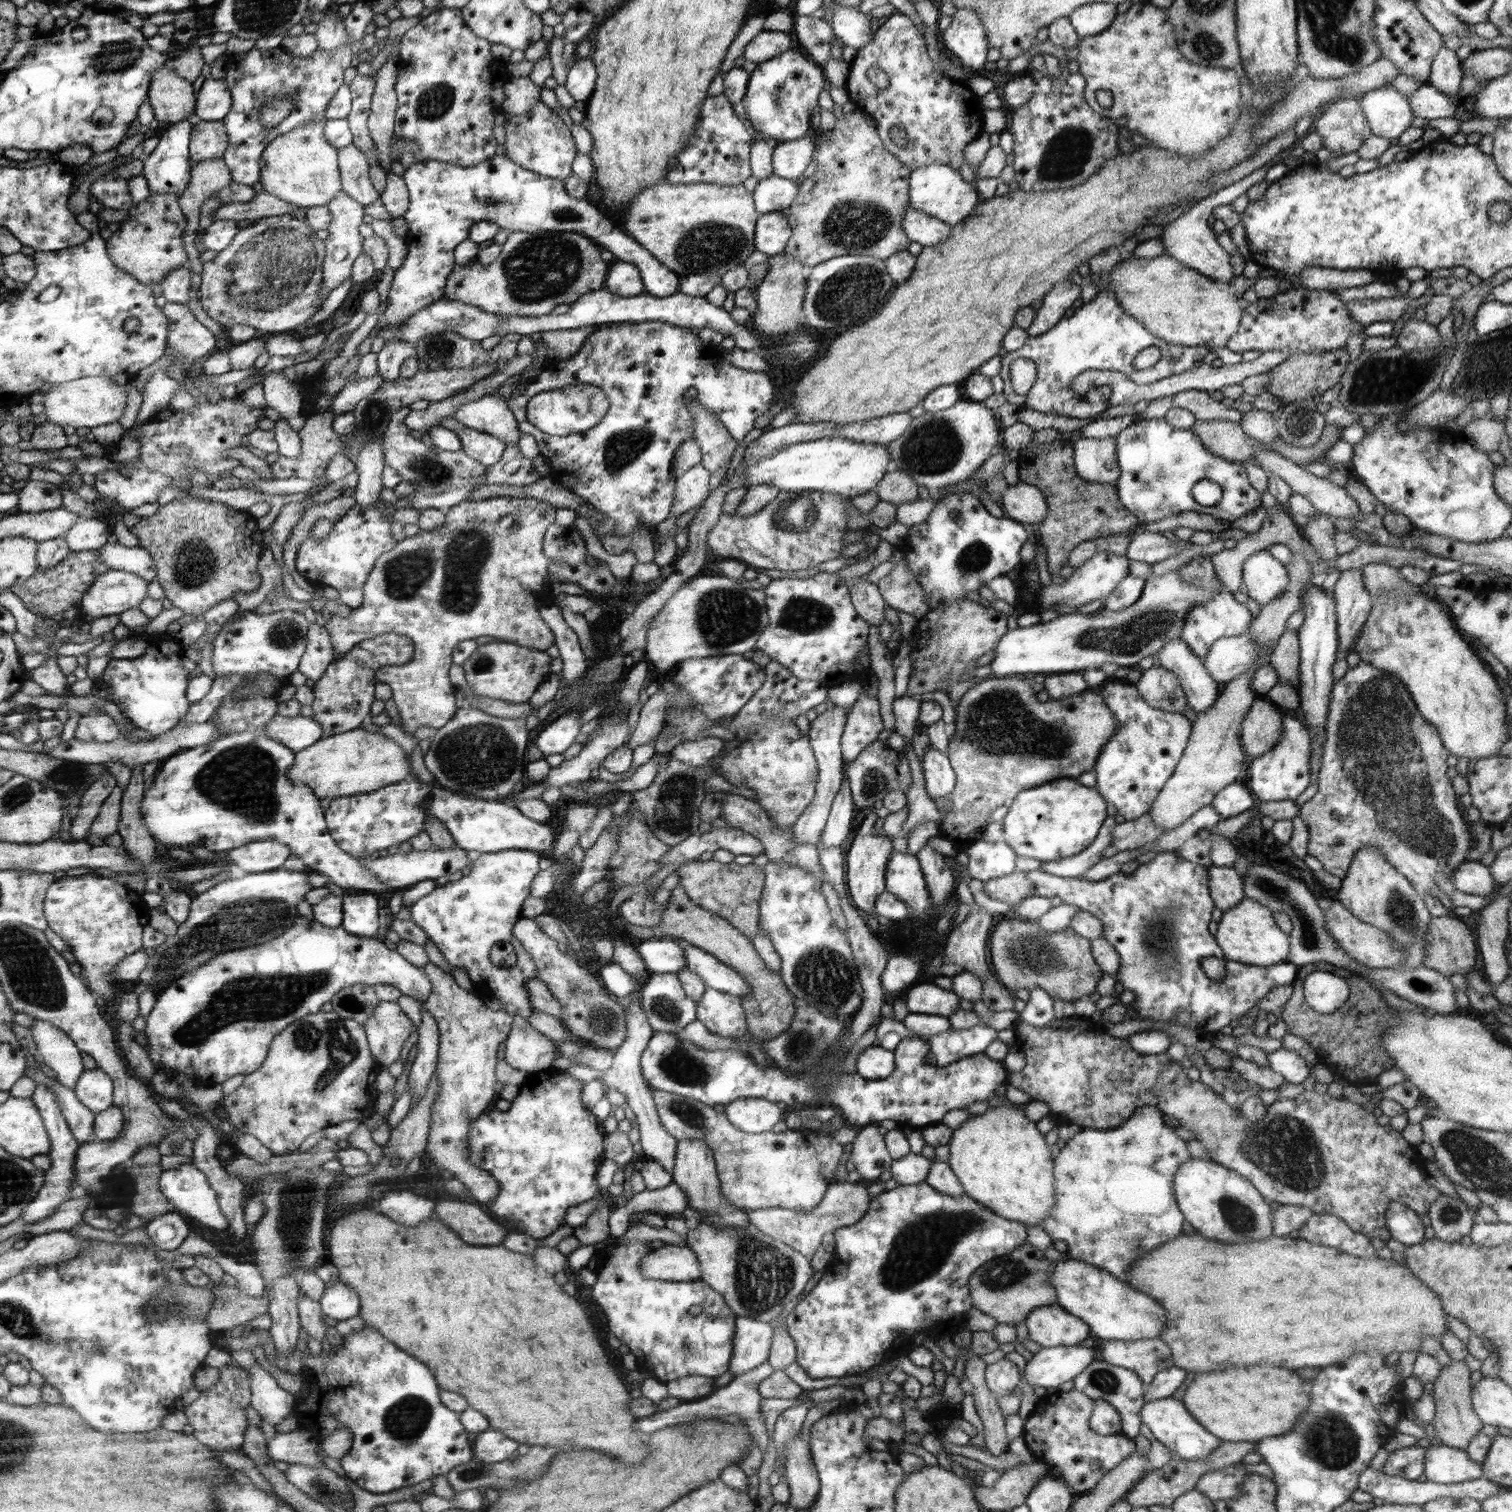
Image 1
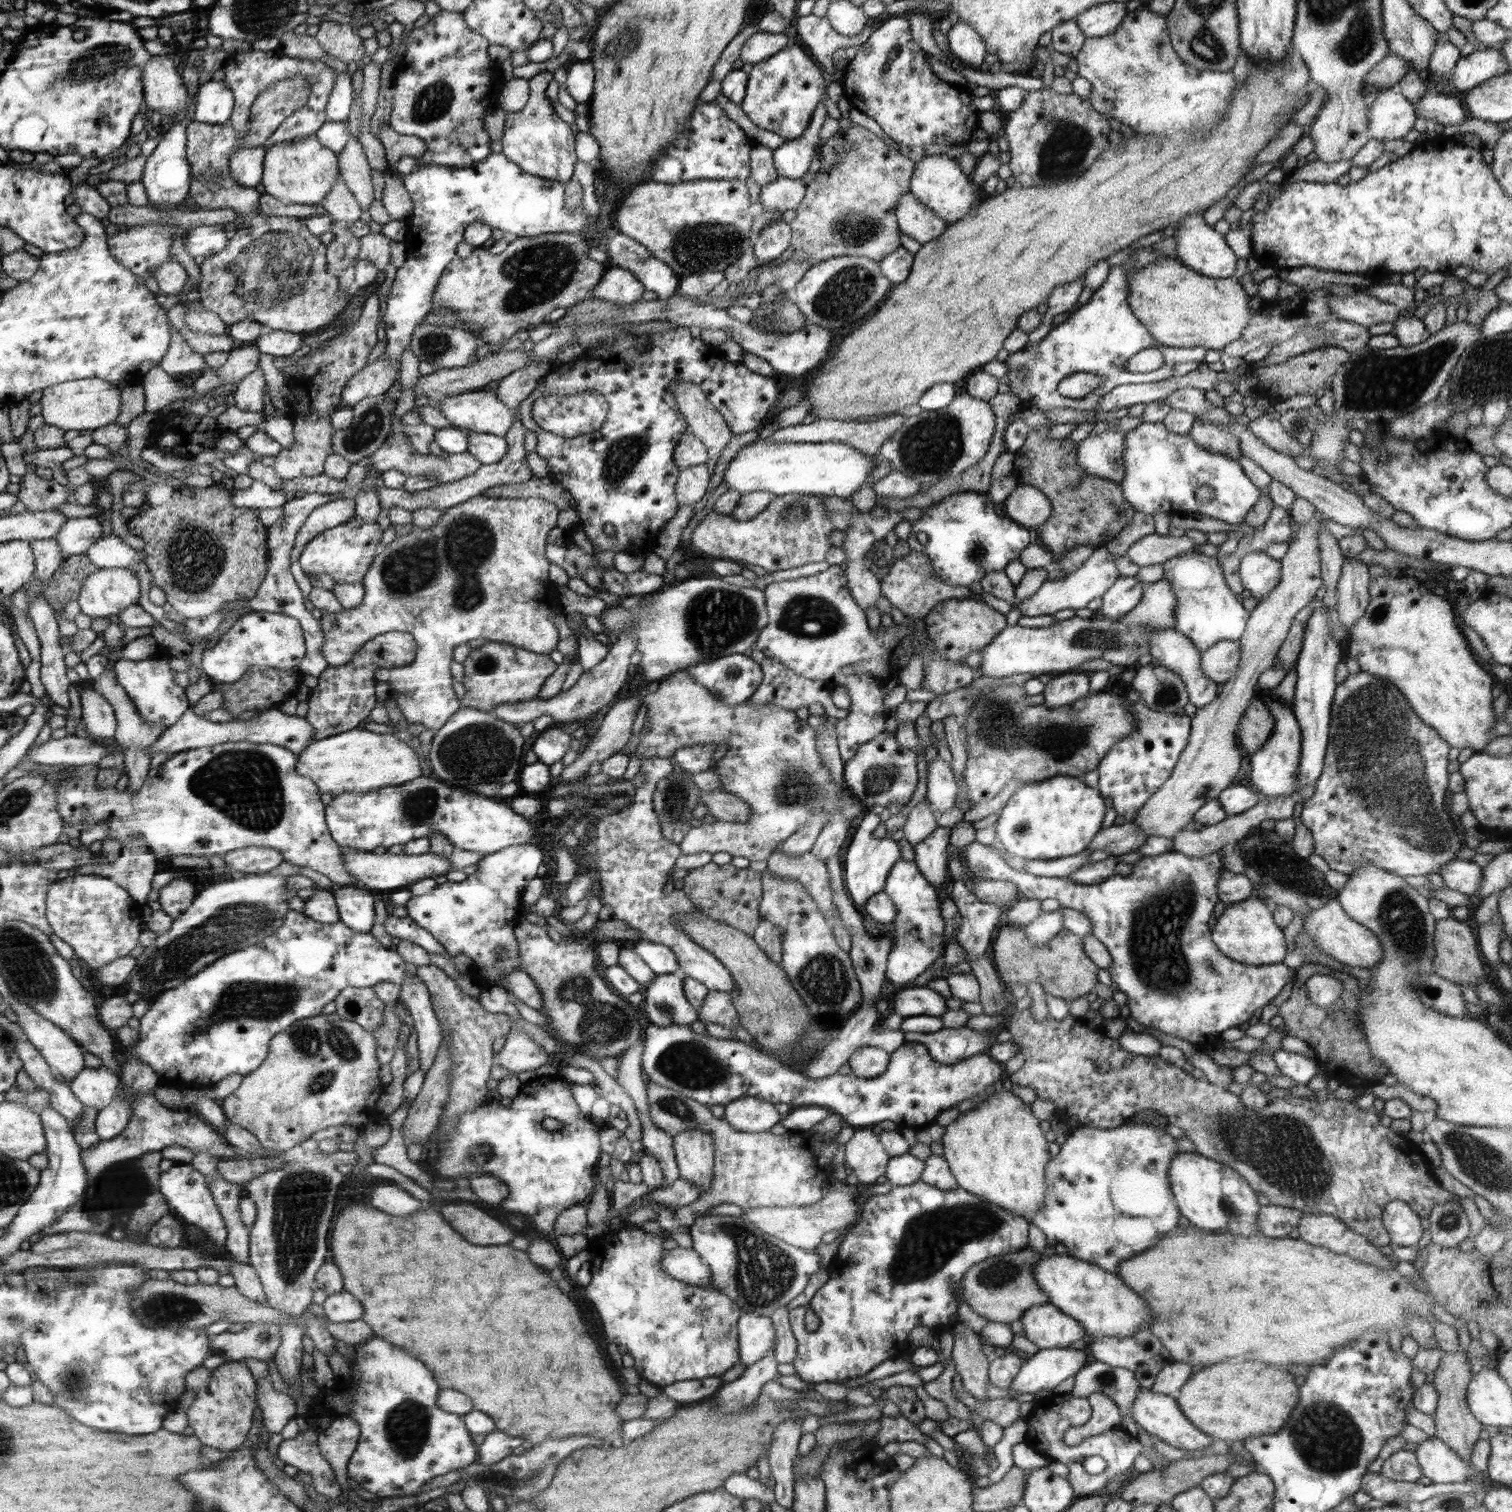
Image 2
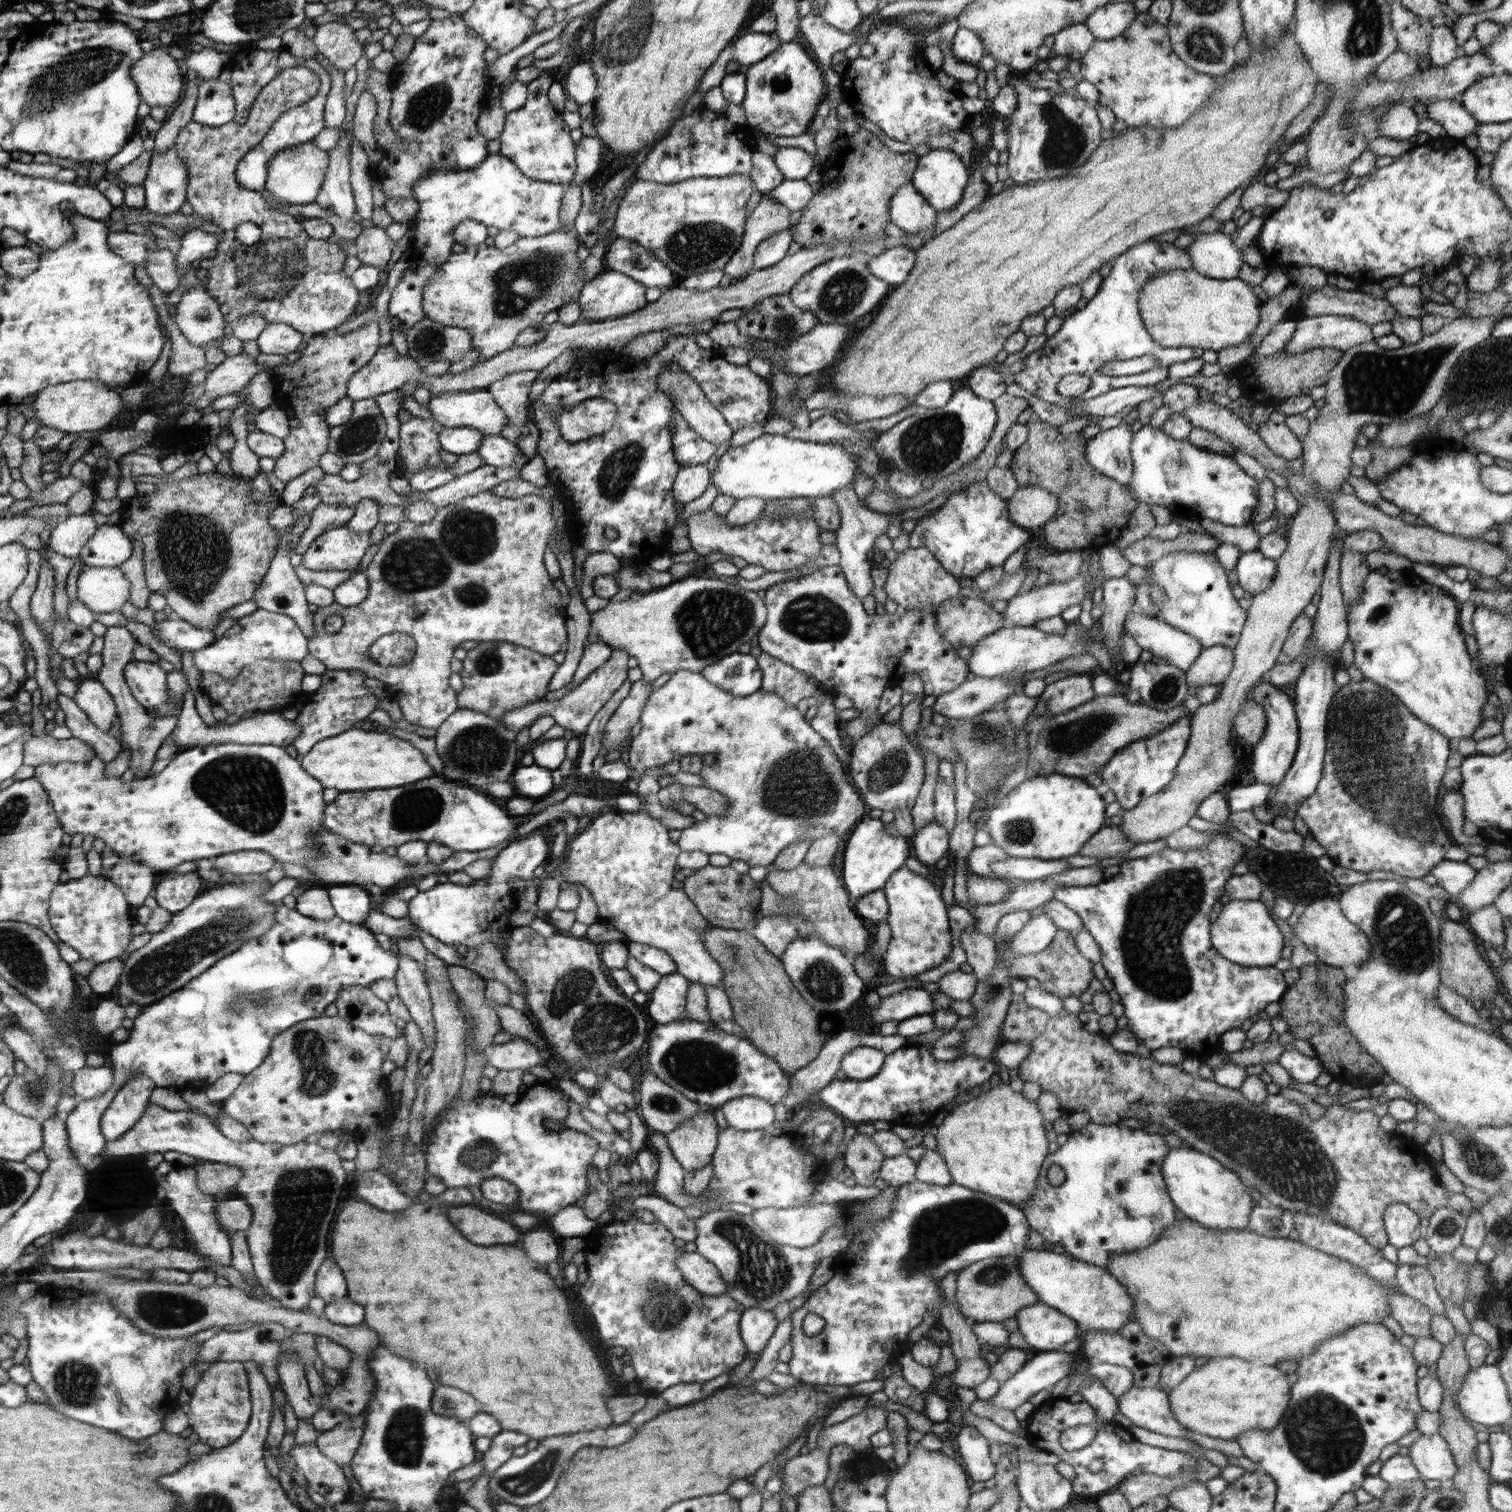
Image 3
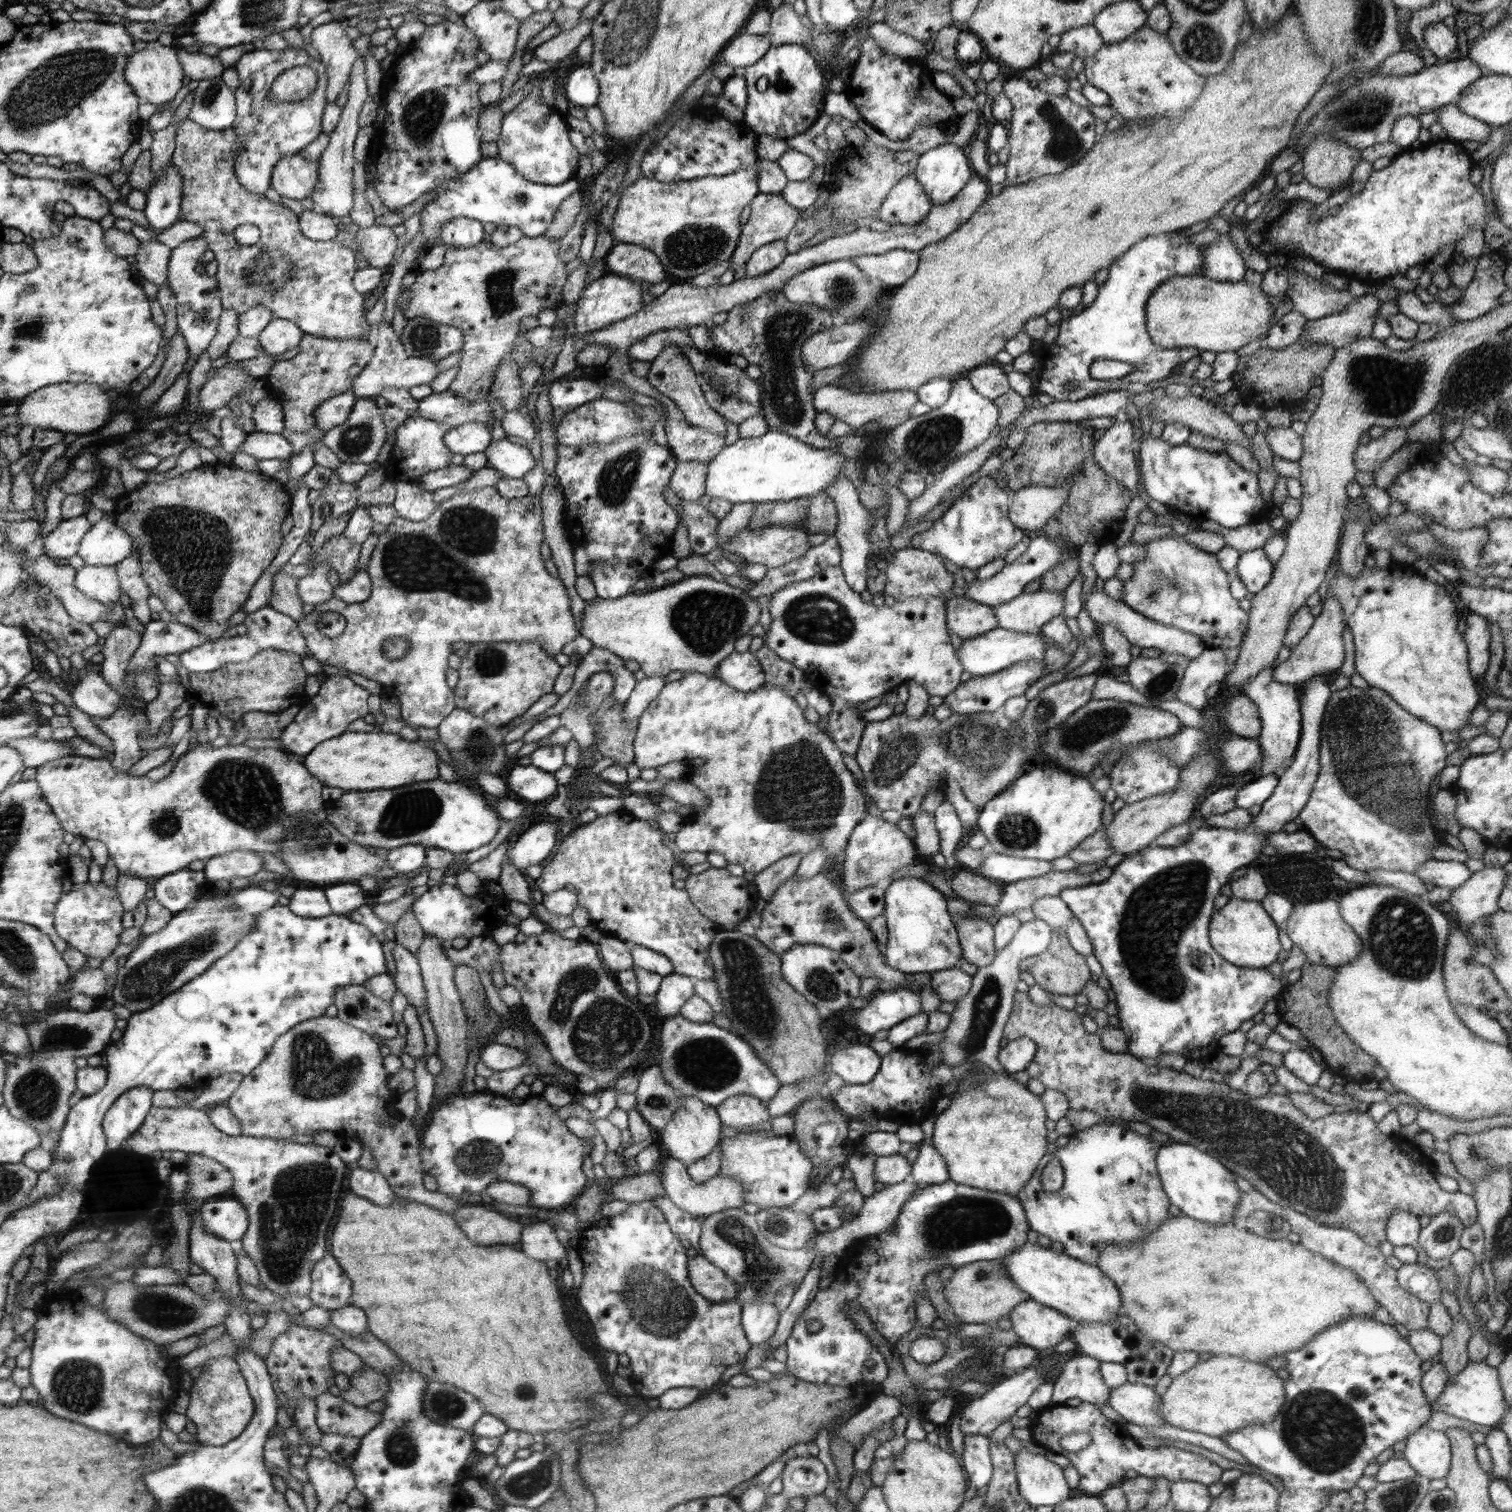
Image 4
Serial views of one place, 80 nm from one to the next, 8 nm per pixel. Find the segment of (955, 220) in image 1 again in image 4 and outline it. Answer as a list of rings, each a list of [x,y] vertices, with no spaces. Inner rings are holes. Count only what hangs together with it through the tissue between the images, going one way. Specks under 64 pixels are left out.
[[[941,140],[936,148],[919,156],[914,175],[936,205],[951,202],[974,172],[964,150]]]

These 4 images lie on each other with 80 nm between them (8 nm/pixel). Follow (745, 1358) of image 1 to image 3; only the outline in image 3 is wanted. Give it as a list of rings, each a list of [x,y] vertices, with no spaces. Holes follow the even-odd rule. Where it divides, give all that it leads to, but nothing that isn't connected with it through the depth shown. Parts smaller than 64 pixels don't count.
[[[746,1308],[739,1324],[744,1344],[747,1345],[747,1354],[760,1354],[772,1335],[775,1334],[780,1321],[776,1320],[773,1310],[763,1308]]]

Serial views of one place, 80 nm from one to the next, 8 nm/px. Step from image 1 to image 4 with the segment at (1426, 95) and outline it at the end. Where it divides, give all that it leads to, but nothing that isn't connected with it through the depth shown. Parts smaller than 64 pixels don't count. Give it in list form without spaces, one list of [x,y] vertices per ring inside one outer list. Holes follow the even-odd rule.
[[[1454,104],[1438,108],[1437,122],[1444,127],[1449,138],[1459,142],[1475,140],[1479,146],[1487,141],[1492,128],[1489,124],[1461,112]]]

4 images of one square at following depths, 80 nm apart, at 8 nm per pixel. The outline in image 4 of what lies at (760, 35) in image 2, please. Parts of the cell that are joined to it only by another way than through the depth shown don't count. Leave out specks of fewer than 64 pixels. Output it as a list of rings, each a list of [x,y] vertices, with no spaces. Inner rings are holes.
[[[742,33],[724,49],[721,60],[736,68],[746,68],[759,63],[771,49],[766,35]]]

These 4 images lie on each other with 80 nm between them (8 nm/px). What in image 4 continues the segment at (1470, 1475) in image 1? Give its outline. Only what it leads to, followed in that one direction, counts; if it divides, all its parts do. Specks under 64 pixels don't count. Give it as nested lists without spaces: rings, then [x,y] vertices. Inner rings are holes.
[[[1420,1427],[1405,1439],[1404,1460],[1428,1480],[1446,1479],[1451,1464],[1451,1442],[1442,1431]]]

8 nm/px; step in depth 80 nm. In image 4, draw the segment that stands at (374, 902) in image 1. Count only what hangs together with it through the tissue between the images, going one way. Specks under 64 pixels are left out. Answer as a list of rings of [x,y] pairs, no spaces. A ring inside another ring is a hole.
[[[356,883],[333,884],[323,886],[324,894],[330,903],[332,912],[338,916],[348,917],[366,904],[369,895]]]

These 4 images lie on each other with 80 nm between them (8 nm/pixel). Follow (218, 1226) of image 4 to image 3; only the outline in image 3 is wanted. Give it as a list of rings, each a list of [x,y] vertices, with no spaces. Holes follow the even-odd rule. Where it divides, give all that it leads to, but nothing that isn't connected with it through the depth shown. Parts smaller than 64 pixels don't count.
[[[240,1196],[217,1202],[215,1208],[219,1223],[229,1234],[232,1231],[245,1231],[251,1225],[251,1206]]]

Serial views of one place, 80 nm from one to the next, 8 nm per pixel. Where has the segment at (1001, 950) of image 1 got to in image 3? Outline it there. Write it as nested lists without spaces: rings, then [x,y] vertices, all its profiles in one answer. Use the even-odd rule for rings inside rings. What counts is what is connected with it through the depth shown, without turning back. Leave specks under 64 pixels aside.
[[[1059,929],[1048,948],[1039,953],[1016,955],[1011,960],[1011,966],[1009,971],[1014,979],[1022,981],[1036,979],[1043,990],[1060,999],[1070,996],[1080,997],[1090,989],[1091,982],[1095,979],[1091,960],[1080,954],[1073,933],[1064,929]]]

